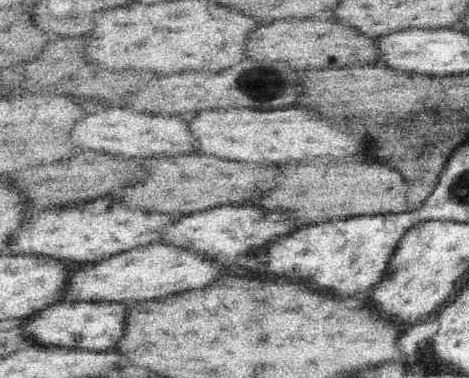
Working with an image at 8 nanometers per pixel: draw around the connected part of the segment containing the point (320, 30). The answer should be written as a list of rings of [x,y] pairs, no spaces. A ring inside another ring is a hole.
[[[285,18],[285,20],[273,22],[271,26],[261,26],[251,36],[247,54],[257,60],[265,60],[265,58],[287,60],[305,68],[307,66],[309,68],[315,68],[315,66],[341,68],[345,64],[367,64],[383,56],[377,38],[369,38],[357,32],[353,26],[337,22],[337,20],[311,20],[311,18]],[[311,60],[337,60],[337,62],[311,62]]]

